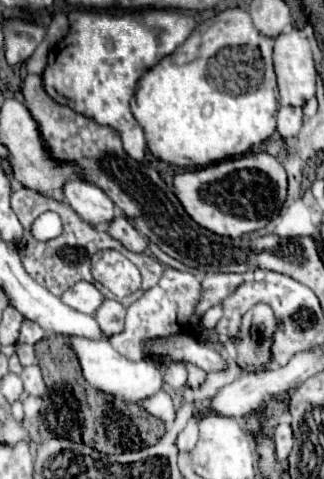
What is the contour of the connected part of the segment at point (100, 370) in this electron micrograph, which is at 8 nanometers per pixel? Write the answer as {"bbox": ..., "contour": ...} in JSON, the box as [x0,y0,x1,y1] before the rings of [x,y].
{"bbox":[65,336,163,400],"contour":[[[65,336],[67,346],[71,346],[71,350],[75,350],[79,362],[81,362],[81,370],[85,380],[111,396],[119,396],[123,400],[143,400],[159,390],[163,390],[163,380],[159,374],[159,362],[153,358],[147,358],[143,362],[129,362],[125,356],[121,356],[115,348],[111,348],[109,340],[91,340],[91,338],[75,338],[75,336]]]}

